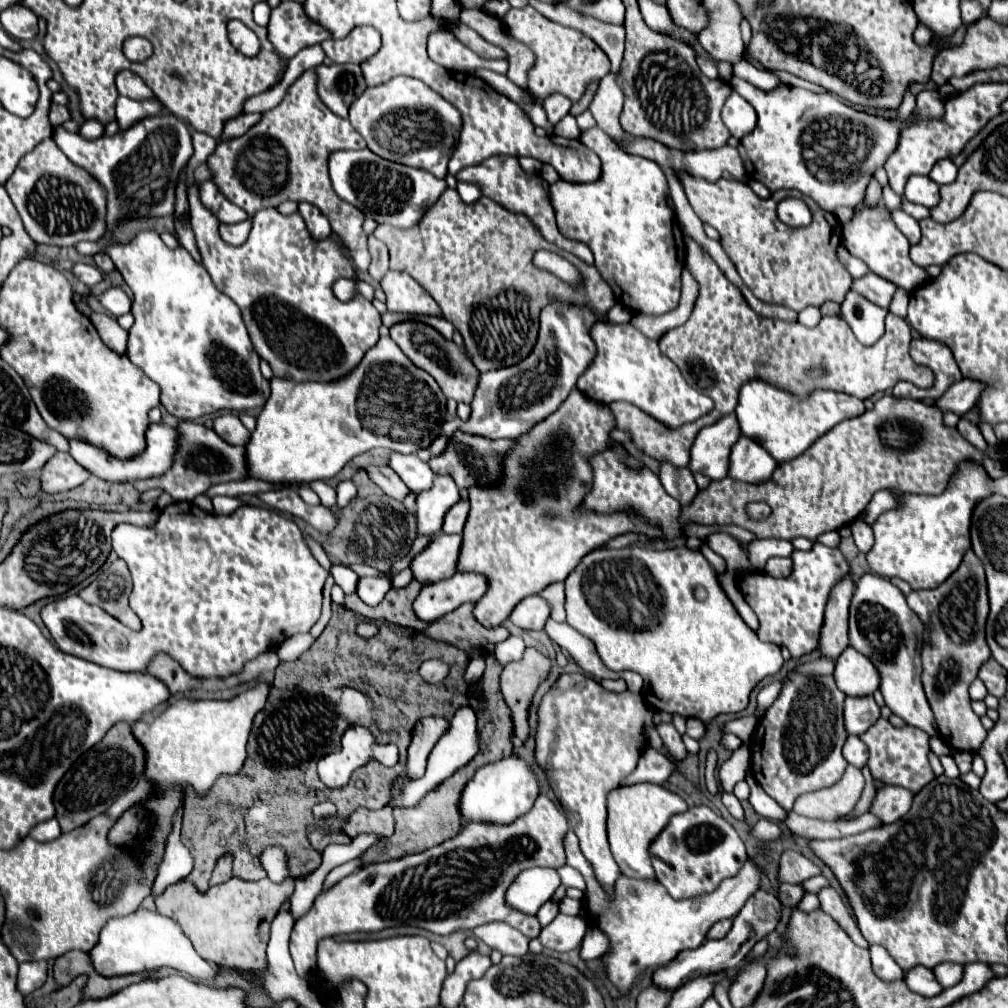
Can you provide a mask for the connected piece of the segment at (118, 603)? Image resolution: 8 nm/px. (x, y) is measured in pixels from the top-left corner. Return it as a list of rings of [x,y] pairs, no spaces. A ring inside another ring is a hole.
[[[115,560],[105,572],[101,572],[79,596],[95,606],[101,606],[111,616],[119,618],[123,624],[129,624],[133,630],[141,628],[139,616],[129,606],[129,594],[133,590],[131,574],[125,560]]]

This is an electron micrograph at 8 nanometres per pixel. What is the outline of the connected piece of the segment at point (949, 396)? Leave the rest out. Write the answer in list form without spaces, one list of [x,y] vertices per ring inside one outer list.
[[[963,378],[961,382],[953,384],[941,398],[937,398],[935,406],[941,412],[953,412],[957,416],[963,416],[967,410],[971,410],[975,406],[981,390],[983,390],[981,382]]]

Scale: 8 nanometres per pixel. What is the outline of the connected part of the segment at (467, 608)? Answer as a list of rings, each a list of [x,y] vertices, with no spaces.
[[[473,602],[459,606],[455,612],[449,612],[447,616],[435,620],[429,624],[427,630],[423,630],[425,636],[431,636],[433,640],[441,640],[447,642],[451,646],[463,648],[463,652],[471,654],[471,652],[479,652],[485,648],[488,643],[495,644],[496,641],[502,642],[507,639],[510,632],[506,633],[506,627],[499,628],[483,628],[471,614],[473,610]]]

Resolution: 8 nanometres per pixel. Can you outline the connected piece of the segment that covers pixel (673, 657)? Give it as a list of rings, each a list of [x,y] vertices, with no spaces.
[[[629,546],[623,550],[593,550],[567,576],[565,596],[567,624],[595,644],[599,658],[609,670],[639,672],[645,678],[645,684],[651,686],[651,692],[665,702],[651,706],[669,714],[677,712],[685,718],[699,718],[707,722],[721,712],[741,712],[749,704],[751,690],[765,676],[777,674],[785,662],[779,646],[761,642],[757,634],[741,620],[729,598],[723,594],[717,582],[717,572],[711,568],[705,556],[685,546],[673,550],[645,550],[643,546]]]

